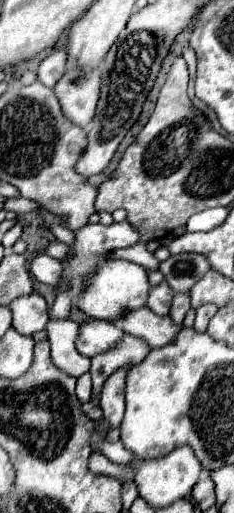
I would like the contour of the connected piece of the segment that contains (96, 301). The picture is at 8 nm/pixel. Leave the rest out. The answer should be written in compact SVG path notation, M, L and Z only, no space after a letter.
M106 260L96 268L96 274L90 278L88 286L78 294L76 306L92 318L102 318L102 320L114 322L124 312L146 306L148 294L150 294L150 284L148 284L146 268L142 268L134 262L128 262L128 260Z

